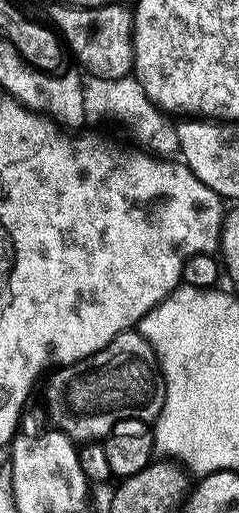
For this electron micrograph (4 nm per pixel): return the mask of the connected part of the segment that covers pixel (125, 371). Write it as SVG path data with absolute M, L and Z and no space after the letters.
M137 329L124 331L100 352L51 374L46 386L46 410L54 421L51 423L78 444L105 439L110 429L125 418L153 423L164 408L166 385L158 358Z

